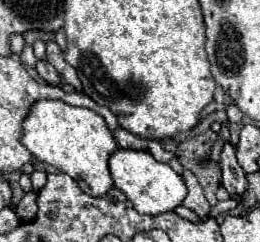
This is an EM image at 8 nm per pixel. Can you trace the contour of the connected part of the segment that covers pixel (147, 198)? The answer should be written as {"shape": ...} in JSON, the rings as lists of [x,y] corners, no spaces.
{"shape":[[[117,148],[109,158],[109,168],[115,186],[131,200],[133,208],[139,214],[163,214],[181,206],[187,196],[187,186],[183,178],[163,162],[157,162],[149,152],[143,150],[123,150]]]}

